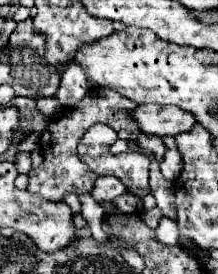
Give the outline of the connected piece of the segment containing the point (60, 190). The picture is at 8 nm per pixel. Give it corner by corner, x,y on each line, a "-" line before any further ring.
86,97
80,105
72,107
68,115
52,119
50,125
46,127
46,131
40,137
40,147
42,147
42,153
44,153
44,165
40,169
32,169
28,173
28,177
30,177
28,189
32,189
34,193
38,193
40,197
50,199
50,201
62,201
62,197
70,191
90,191
94,187
98,176
90,171
78,157
78,143
80,143
82,135
96,123
110,125
118,133
118,137
124,139
124,141
138,139
140,127
136,127
136,119
132,119
132,115
128,115
128,111
132,111
132,109
98,107
96,101
88,101
88,97

